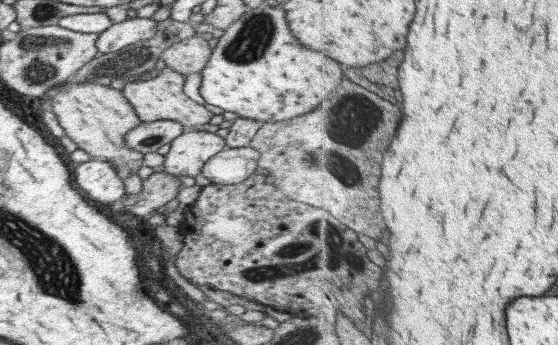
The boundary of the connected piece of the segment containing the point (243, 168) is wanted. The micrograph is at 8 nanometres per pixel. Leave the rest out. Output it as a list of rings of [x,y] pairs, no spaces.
[[[251,146],[241,148],[225,148],[221,152],[211,157],[202,168],[202,174],[205,178],[211,180],[213,184],[227,185],[237,184],[249,178],[253,173],[259,170],[258,160],[260,154]]]

